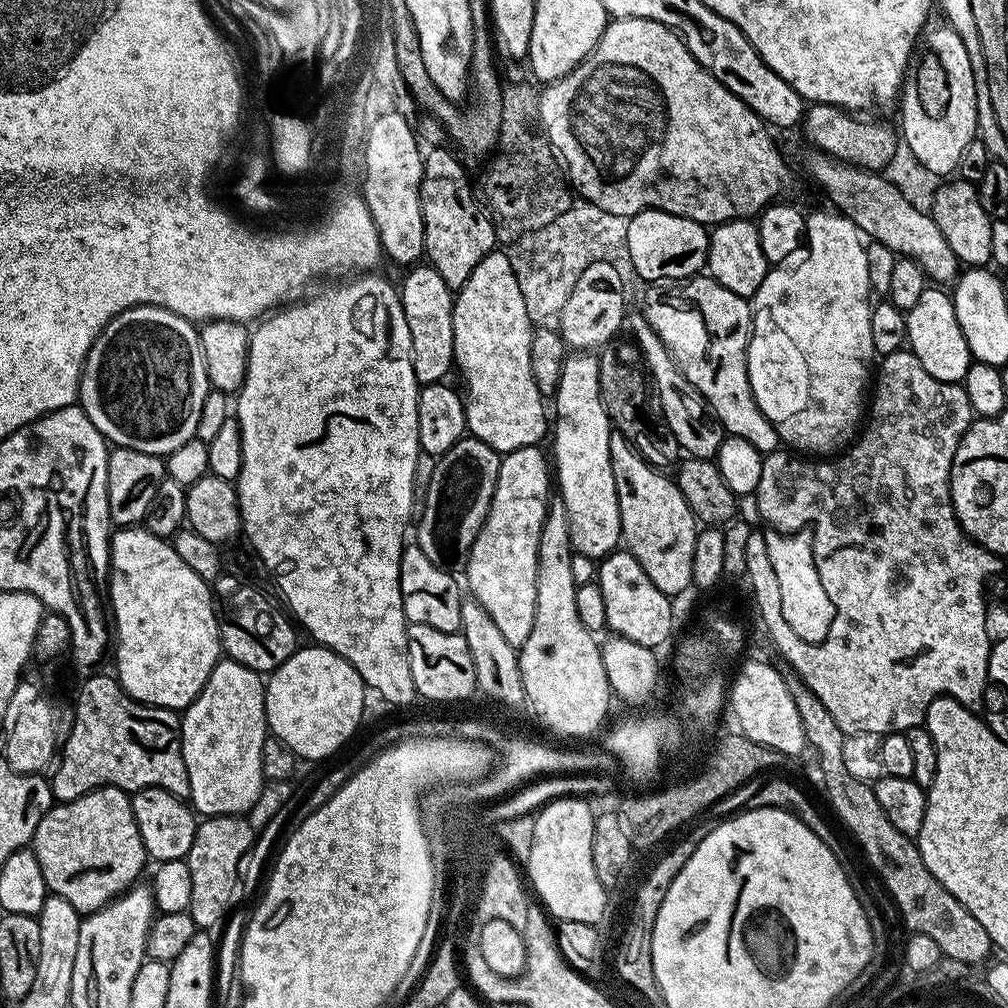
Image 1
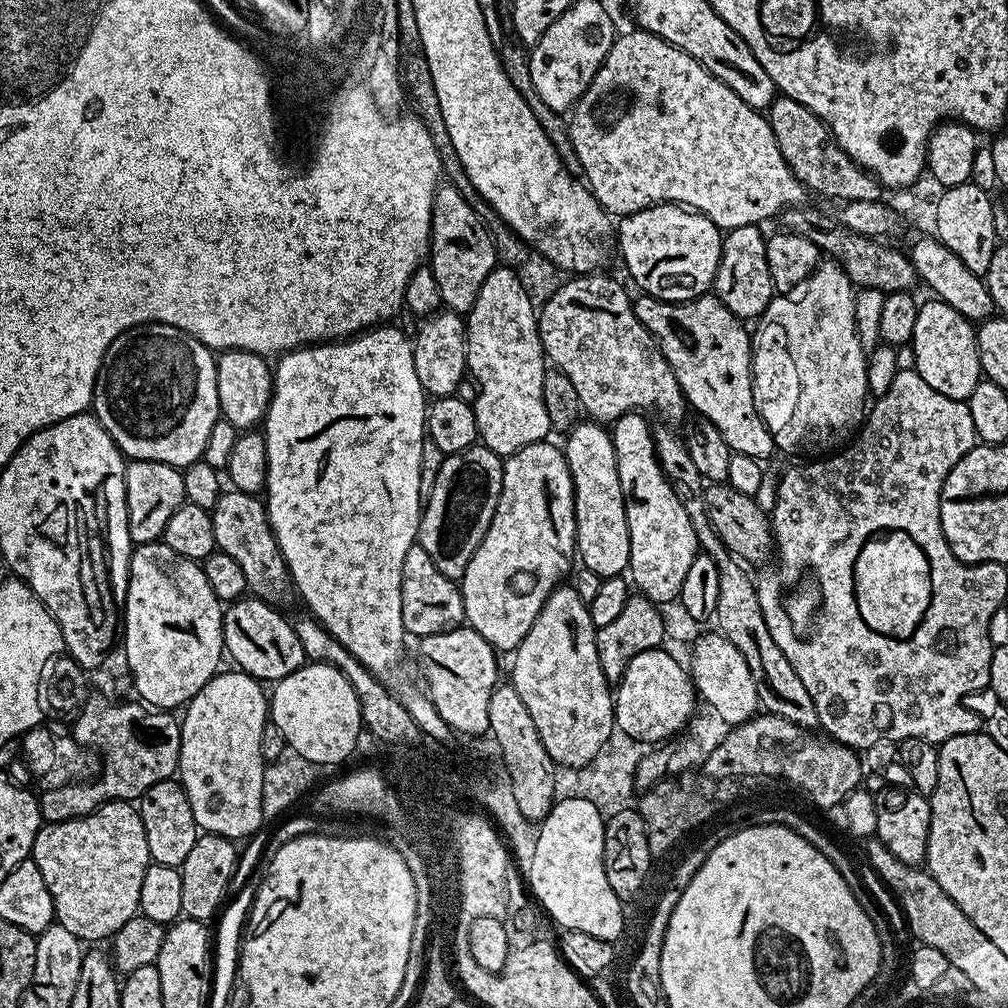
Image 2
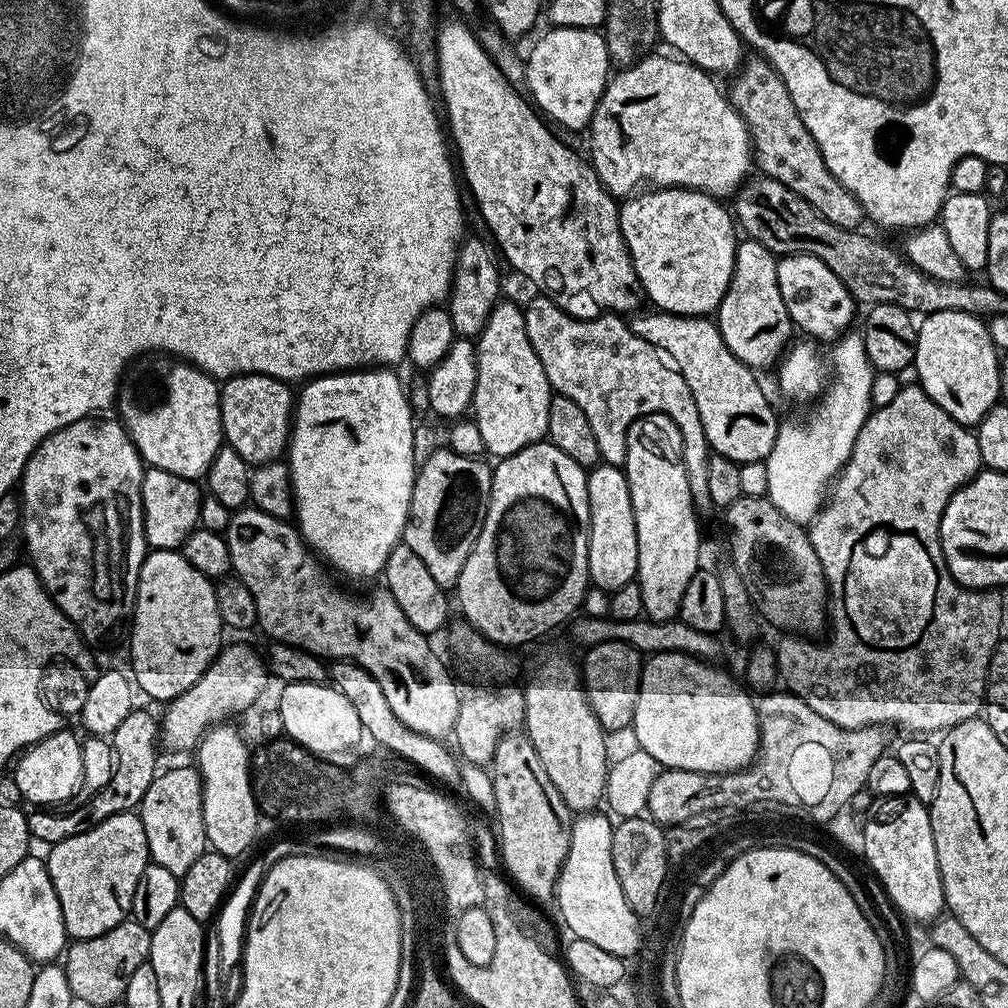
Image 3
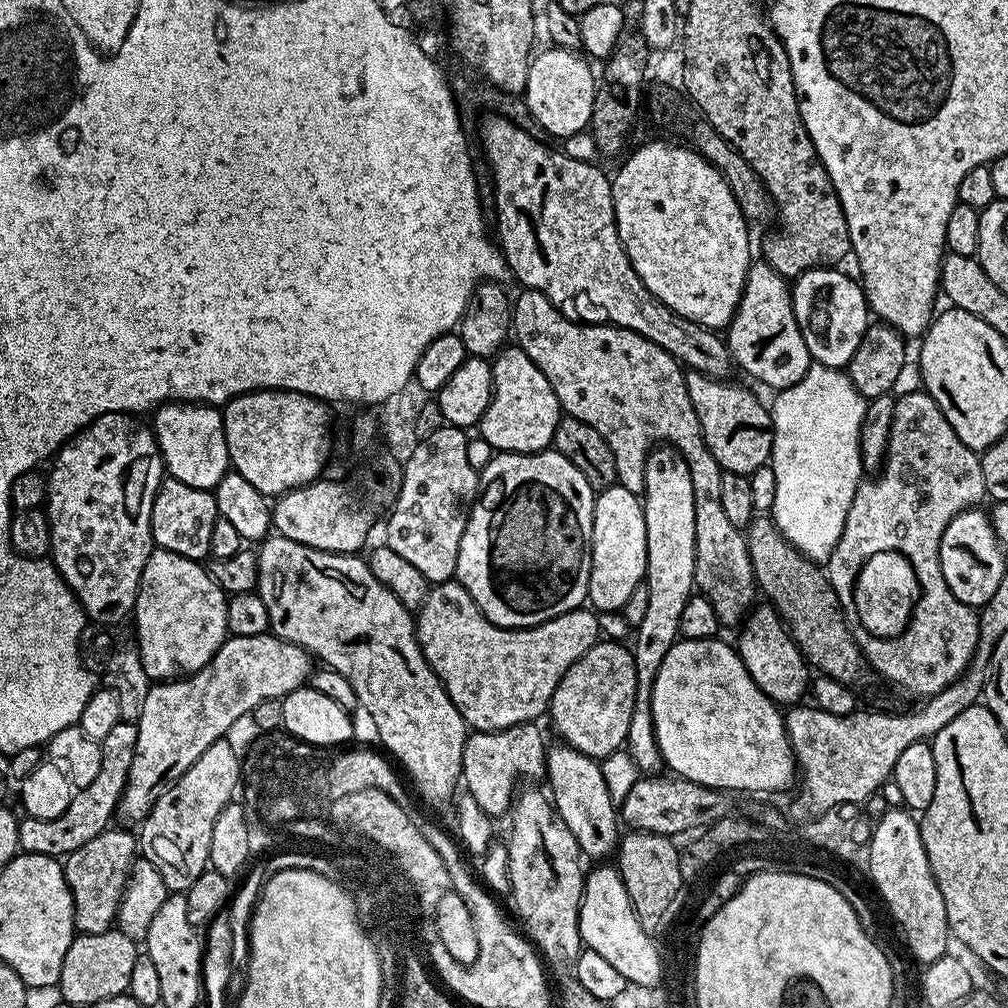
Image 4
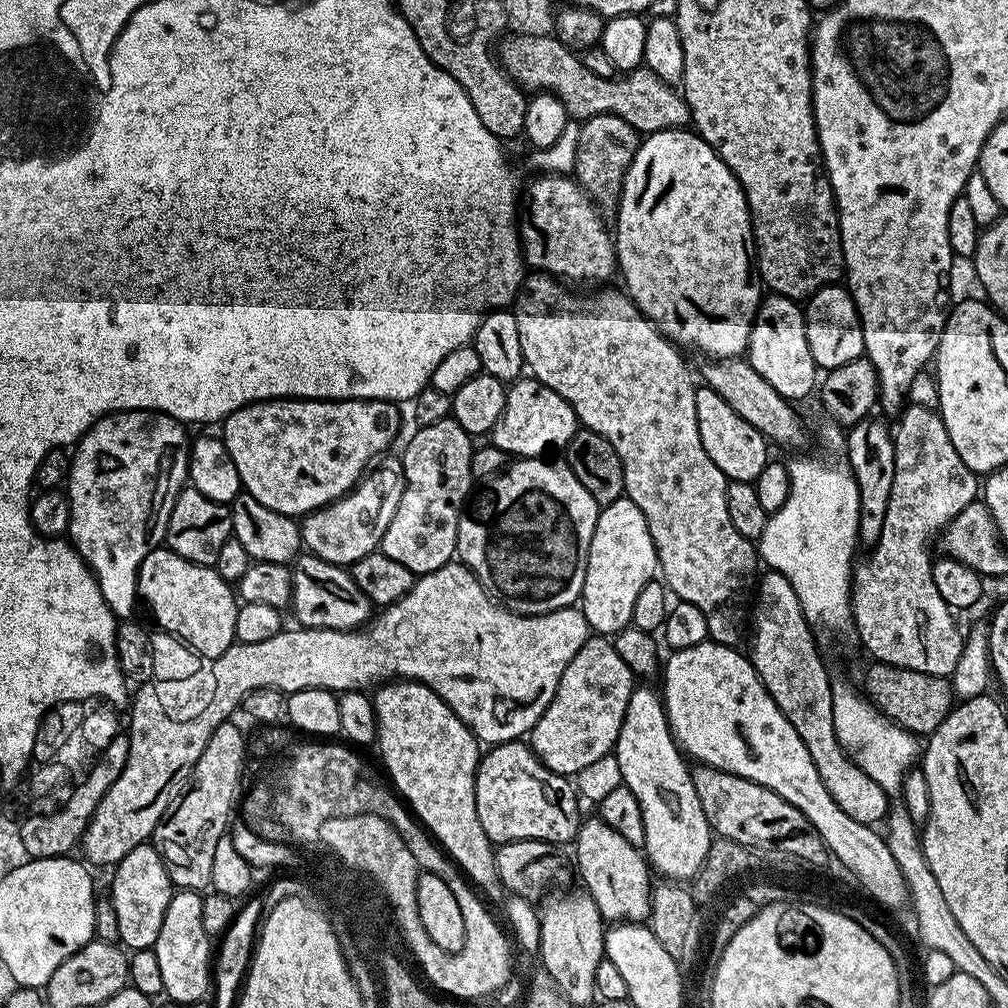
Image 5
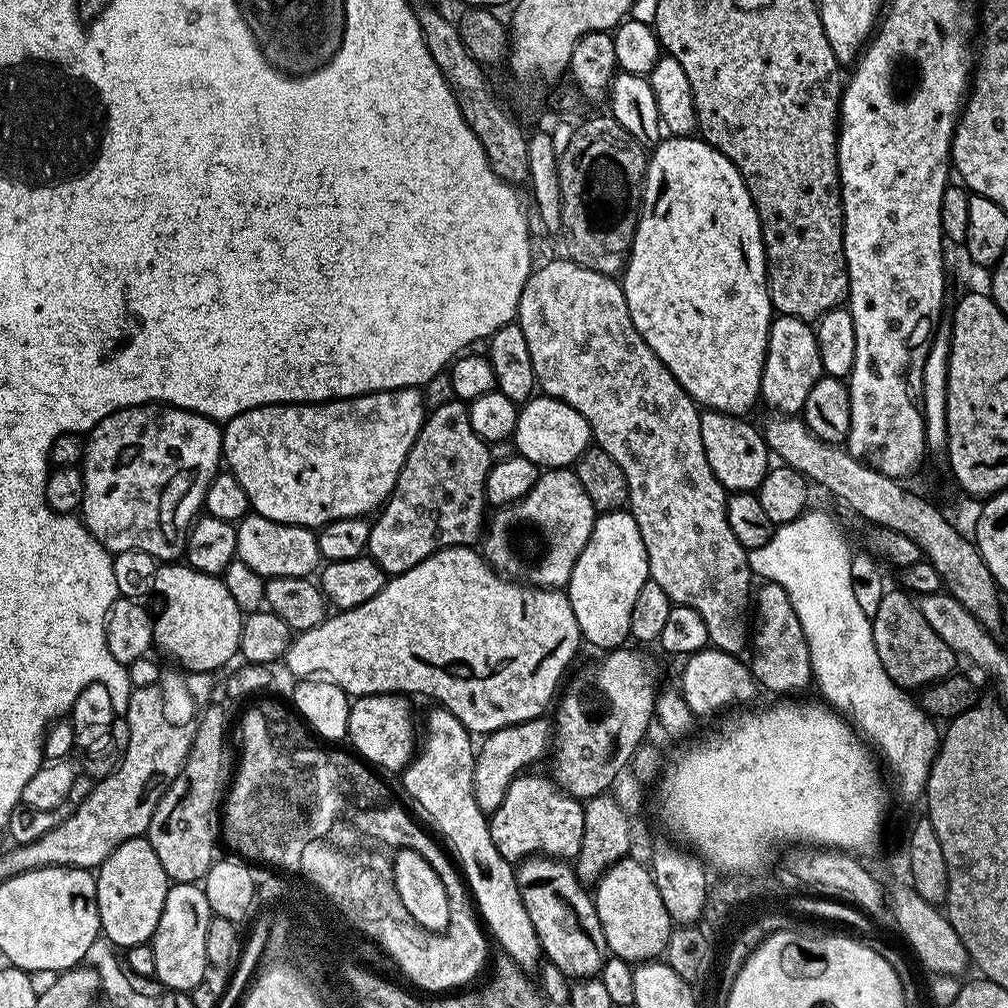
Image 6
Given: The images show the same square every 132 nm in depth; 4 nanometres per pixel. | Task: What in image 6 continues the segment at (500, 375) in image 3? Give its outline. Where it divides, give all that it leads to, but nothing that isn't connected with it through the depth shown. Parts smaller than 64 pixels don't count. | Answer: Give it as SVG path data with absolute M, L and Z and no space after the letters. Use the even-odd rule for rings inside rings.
M543 394L533 395L532 399L525 400L519 405L514 437L515 451L521 456L530 458L530 462L539 464L541 469L551 470L575 465L577 458L592 443L590 426L586 418L582 418L582 414L574 410L574 406Z

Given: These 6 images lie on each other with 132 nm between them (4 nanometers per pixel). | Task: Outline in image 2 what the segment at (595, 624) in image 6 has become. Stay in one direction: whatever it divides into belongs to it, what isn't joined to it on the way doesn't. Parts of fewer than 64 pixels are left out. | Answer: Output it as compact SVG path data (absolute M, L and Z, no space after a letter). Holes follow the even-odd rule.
M581 422L567 433L562 451L574 486L576 511L576 551L581 565L601 578L628 572L630 530L622 486L618 482L616 451L609 429L600 422Z

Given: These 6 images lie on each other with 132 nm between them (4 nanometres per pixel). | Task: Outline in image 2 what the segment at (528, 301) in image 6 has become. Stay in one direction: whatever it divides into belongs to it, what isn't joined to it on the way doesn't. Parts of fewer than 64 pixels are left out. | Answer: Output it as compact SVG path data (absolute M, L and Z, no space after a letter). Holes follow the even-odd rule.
M608 274L573 275L561 283L545 304L539 305L540 341L545 357L551 367L570 378L574 390L578 390L581 409L587 415L589 412L593 421L614 422L627 412L643 410L648 414L657 412L665 425L683 425L684 415L690 412L690 405L678 386L678 378L674 378L674 370L670 370L655 338L649 334L646 326L642 326L642 322L638 322L632 309L633 297L628 296L627 290L614 277L604 275Z

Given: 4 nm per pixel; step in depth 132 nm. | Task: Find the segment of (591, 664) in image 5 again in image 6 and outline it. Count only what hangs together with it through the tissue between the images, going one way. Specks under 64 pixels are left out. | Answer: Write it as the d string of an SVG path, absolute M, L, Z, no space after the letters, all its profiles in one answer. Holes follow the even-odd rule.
M537 718L527 720L514 726L506 726L502 730L494 730L479 741L475 749L474 762L474 798L485 814L491 814L502 806L502 798L506 798L506 790L514 783L516 777L521 775L535 760L549 755L550 741L554 736L554 728L547 719Z

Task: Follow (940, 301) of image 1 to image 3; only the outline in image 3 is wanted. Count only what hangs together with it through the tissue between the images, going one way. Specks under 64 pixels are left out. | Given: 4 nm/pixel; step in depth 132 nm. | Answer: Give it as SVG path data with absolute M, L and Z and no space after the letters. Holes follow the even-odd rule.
M929 312L919 321L916 329L916 358L914 363L918 368L919 387L926 395L950 418L965 426L979 425L980 420L1000 400L1000 366L1001 353L994 346L988 333L988 325L981 317L971 312Z

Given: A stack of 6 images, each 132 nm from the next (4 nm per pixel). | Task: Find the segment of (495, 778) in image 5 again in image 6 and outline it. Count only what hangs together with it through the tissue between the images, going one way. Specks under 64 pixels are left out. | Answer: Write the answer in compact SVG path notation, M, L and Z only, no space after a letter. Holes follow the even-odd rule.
M532 774L516 777L506 790L506 798L502 798L502 806L490 814L490 838L494 838L498 854L510 862L521 862L537 854L571 861L582 846L584 804L561 790L556 781L547 775L528 775Z

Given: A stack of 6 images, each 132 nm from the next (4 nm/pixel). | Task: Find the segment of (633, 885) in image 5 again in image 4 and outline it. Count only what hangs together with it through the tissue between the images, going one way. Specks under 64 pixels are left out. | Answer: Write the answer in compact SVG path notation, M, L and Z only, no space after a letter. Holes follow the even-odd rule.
M557 743L557 748L549 747L546 752L546 781L550 799L556 805L556 813L566 822L574 842L578 842L581 853L592 862L600 862L603 856L617 851L618 841L622 835L618 823L618 804L611 800L606 790L600 764L591 756L569 748L567 744Z

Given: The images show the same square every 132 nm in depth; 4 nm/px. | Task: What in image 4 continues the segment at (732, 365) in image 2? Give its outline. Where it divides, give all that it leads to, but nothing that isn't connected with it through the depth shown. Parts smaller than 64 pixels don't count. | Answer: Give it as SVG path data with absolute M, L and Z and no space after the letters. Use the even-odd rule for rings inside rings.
M689 371L685 375L686 390L690 394L690 402L698 414L700 429L704 435L710 454L719 462L725 472L737 472L748 476L754 470L765 467L772 454L772 413L748 388L740 384L728 384L727 379L704 376L701 372Z

